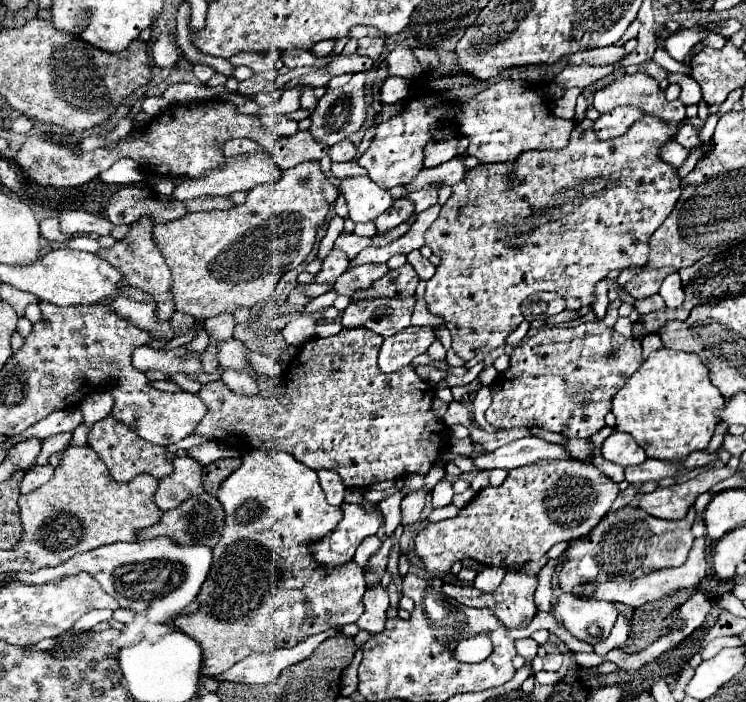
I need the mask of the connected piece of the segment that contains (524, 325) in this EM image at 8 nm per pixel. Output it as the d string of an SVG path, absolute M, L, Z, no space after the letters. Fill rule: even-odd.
M523 321L516 330L514 330L506 339L506 345L517 346L522 339L526 336L530 327L530 323L528 321Z

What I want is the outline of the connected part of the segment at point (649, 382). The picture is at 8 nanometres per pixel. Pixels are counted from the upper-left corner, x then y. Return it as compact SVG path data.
M662 348L652 352L638 368L638 372L632 374L628 382L618 390L618 394L612 400L612 414L616 416L616 430L628 432L636 440L636 444L644 448L648 458L672 462L684 460L688 454L704 450L708 446L718 424L714 410L720 408L720 404L724 404L724 396L710 382L708 368L700 362L696 354Z

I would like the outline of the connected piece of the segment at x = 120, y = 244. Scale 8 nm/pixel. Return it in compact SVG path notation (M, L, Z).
M140 218L138 222L134 222L132 232L124 238L118 240L114 244L114 248L104 248L98 252L98 256L102 256L104 260L108 260L118 272L122 272L124 280L128 280L128 284L132 284L134 288L144 288L144 292L152 294L152 298L158 304L156 314L160 318L172 318L174 308L172 308L172 294L170 294L170 282L172 282L172 274L168 272L166 260L160 256L160 250L156 248L154 240L152 240L152 226L154 222L148 218Z

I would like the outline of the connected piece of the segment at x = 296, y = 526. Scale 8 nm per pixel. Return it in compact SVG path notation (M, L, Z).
M250 450L244 454L242 466L220 484L216 498L226 512L226 520L220 542L214 546L210 574L198 594L200 610L192 616L180 616L174 620L176 630L188 634L200 644L204 676L222 674L254 652L292 648L318 632L358 620L364 612L364 570L360 570L358 564L348 562L332 572L320 572L308 552L308 542L320 540L320 536L332 532L342 520L342 508L328 504L312 468L298 462L288 452Z

